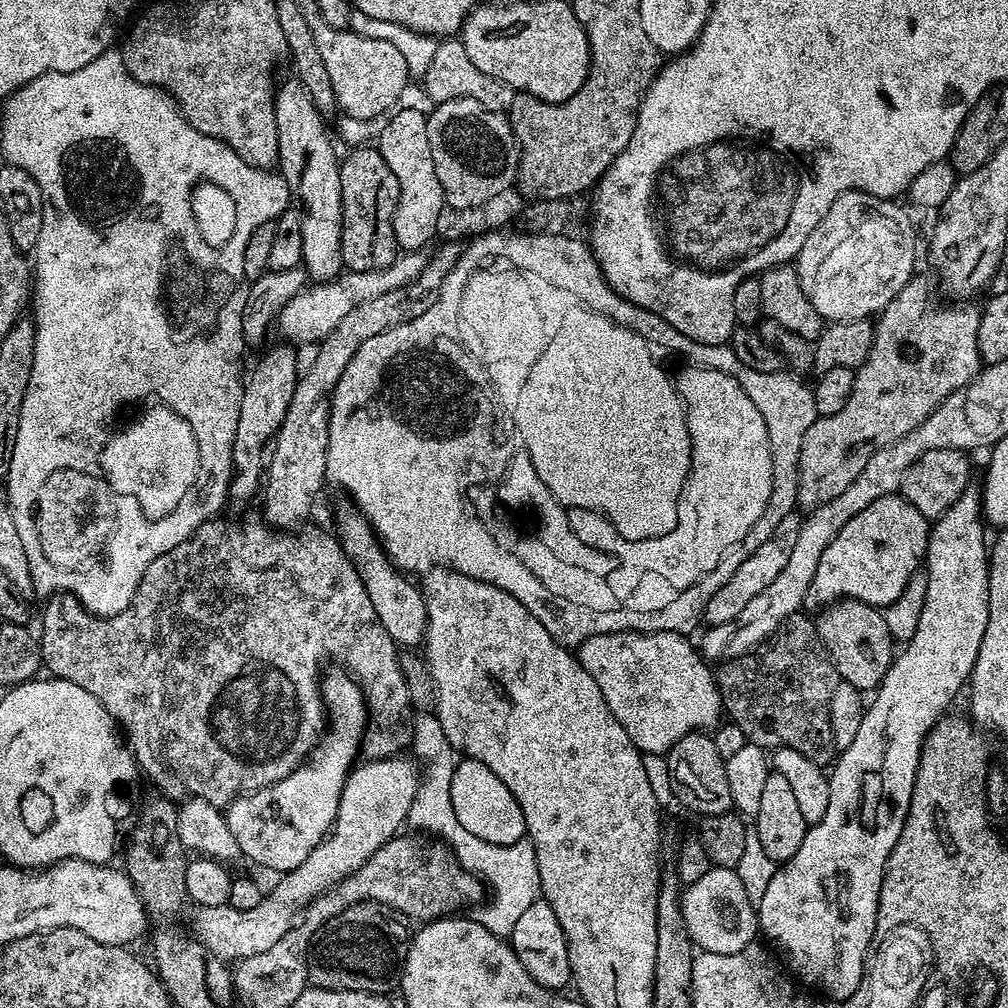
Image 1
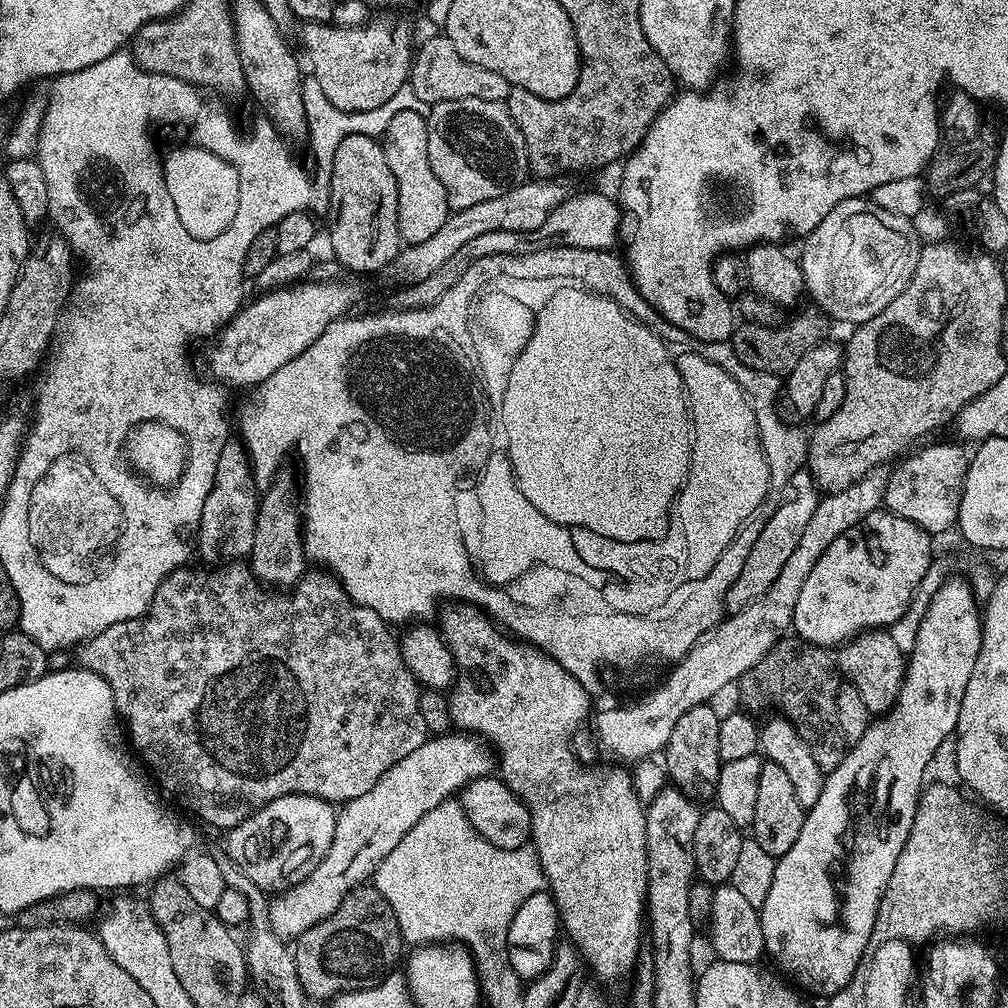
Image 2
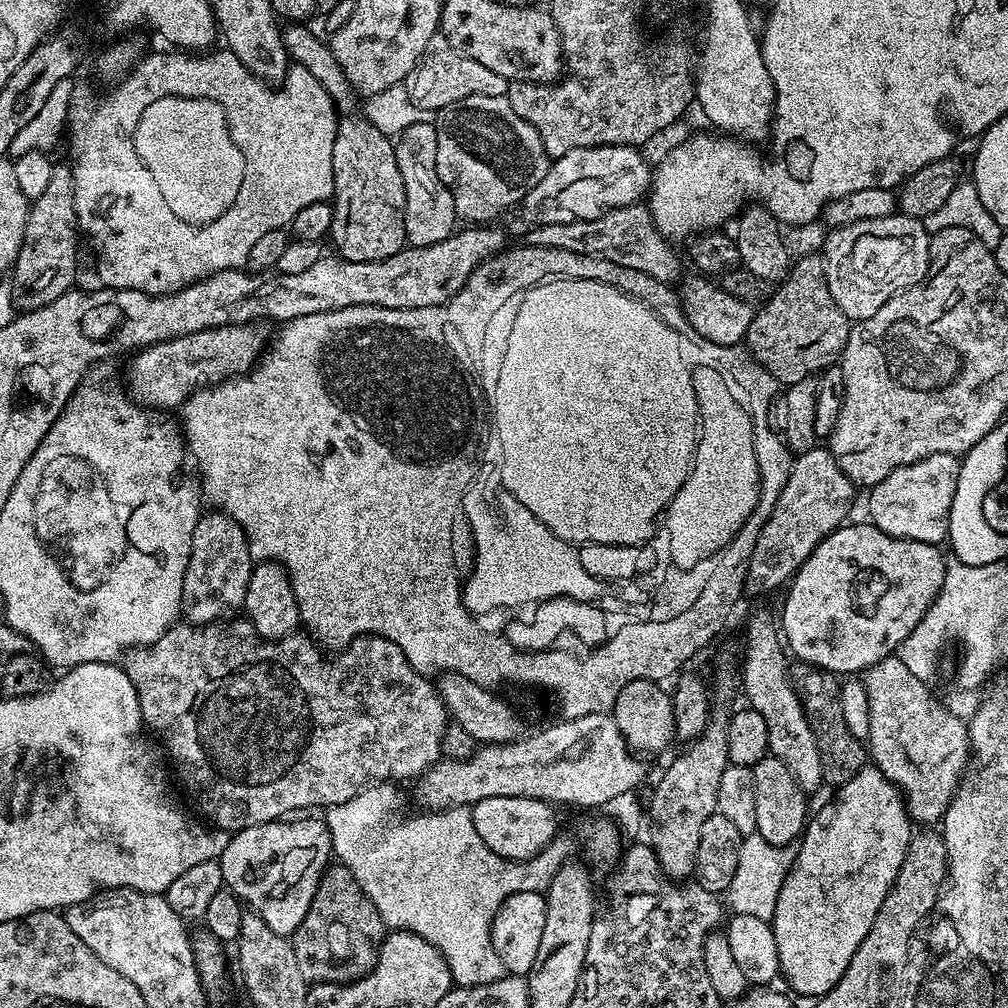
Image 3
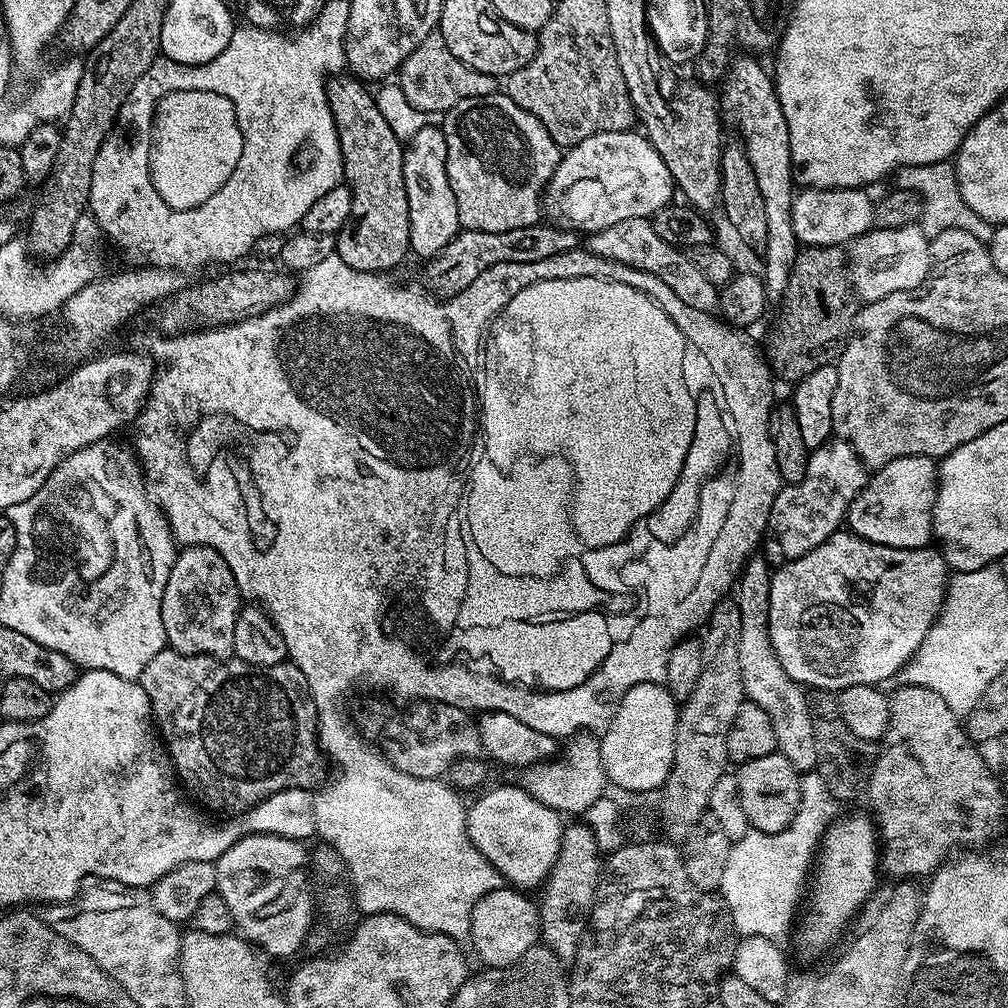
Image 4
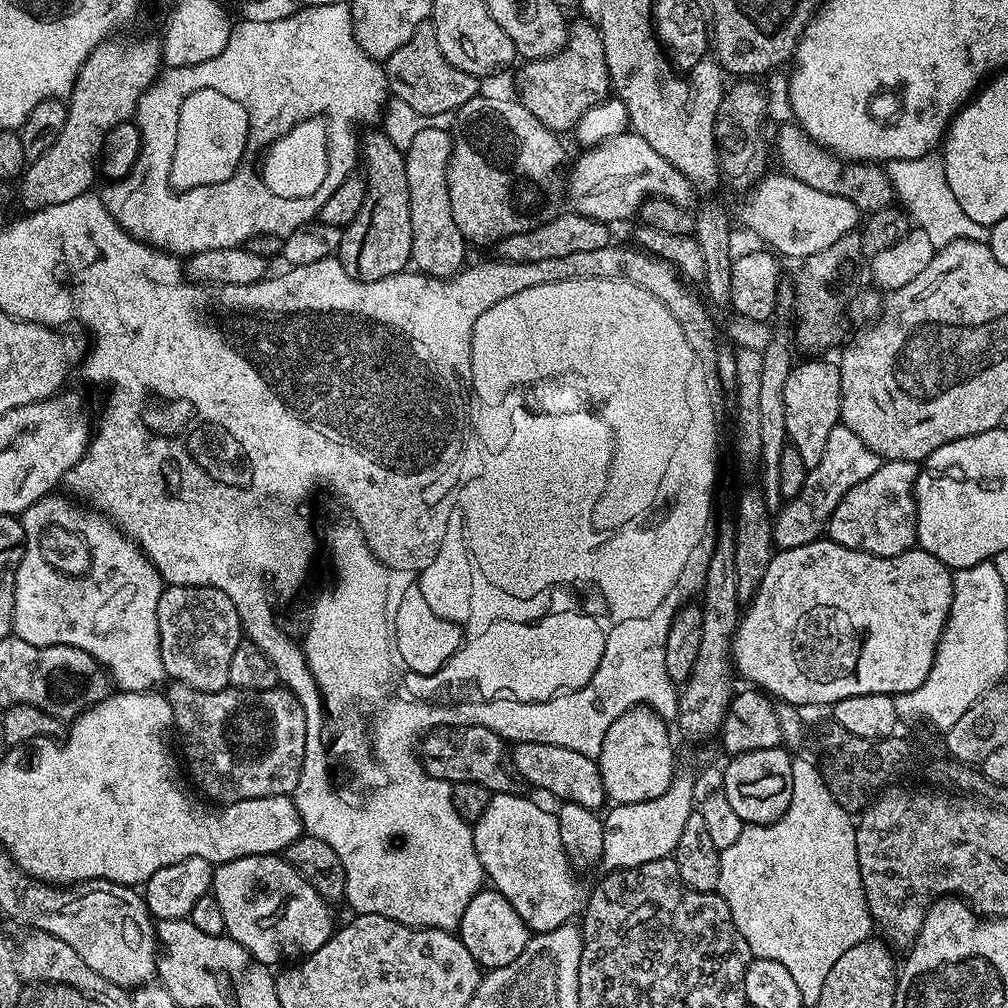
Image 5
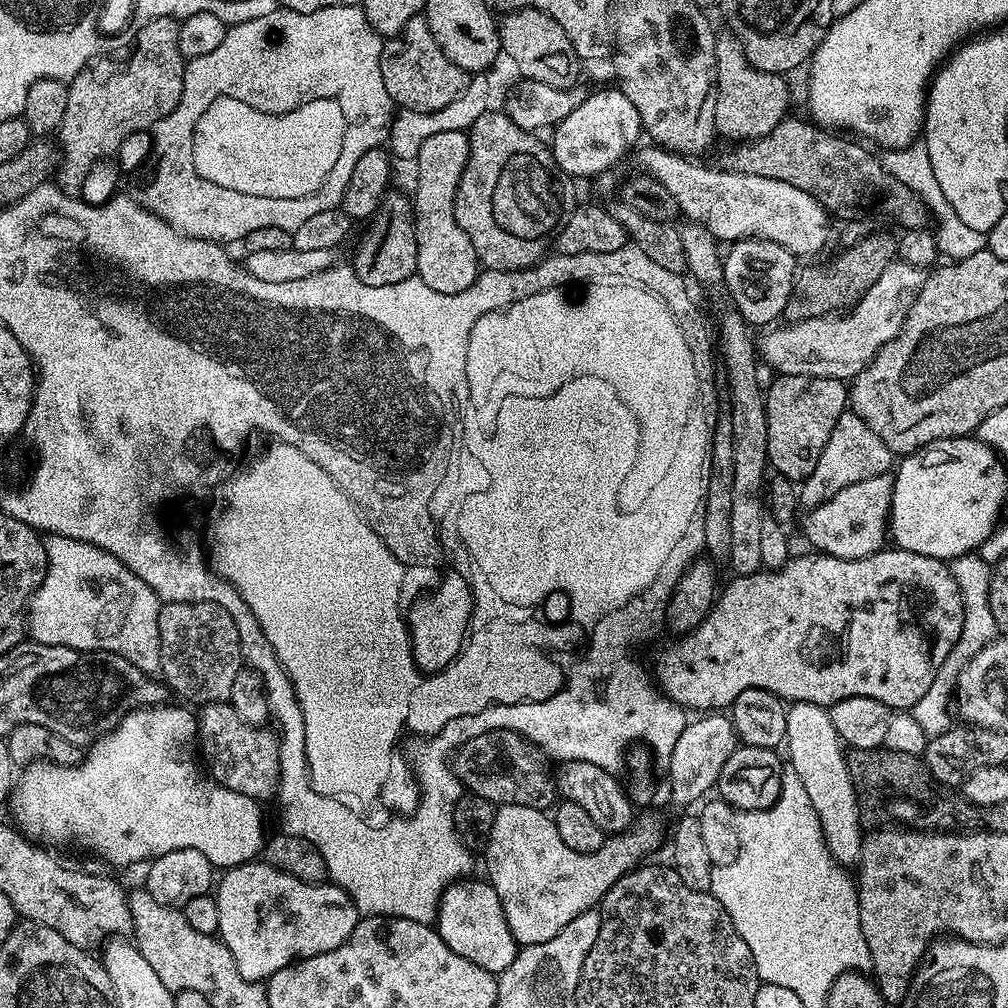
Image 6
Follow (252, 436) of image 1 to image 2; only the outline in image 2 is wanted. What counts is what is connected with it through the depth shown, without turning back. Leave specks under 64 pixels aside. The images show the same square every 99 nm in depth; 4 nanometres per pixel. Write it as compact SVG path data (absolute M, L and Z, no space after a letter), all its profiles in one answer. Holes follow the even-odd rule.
M229 438L226 446L222 446L222 454L218 458L218 470L214 474L214 486L210 490L209 497L206 498L206 506L202 508L200 529L196 532L194 544L198 549L198 556L200 552L201 558L204 559L201 561L212 566L223 566L229 562L240 562L251 557L252 547L254 546L256 515L260 509L256 488L258 489L258 481L252 475L252 464L248 460L248 451L244 449L244 445L239 439Z

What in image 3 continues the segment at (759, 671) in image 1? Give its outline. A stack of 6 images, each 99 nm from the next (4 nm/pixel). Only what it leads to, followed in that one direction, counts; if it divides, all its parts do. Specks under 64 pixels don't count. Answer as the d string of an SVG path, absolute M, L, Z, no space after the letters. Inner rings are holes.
M800 664L800 680L798 676L798 687L796 693L802 702L802 710L806 714L806 722L810 722L810 730L814 730L814 742L818 742L818 754L822 758L822 778L824 784L839 786L850 782L854 774L858 774L860 768L866 764L866 744L865 741L854 738L846 726L846 717L842 715L842 698L840 697L841 681L837 673L828 672L825 668L819 668L813 664Z

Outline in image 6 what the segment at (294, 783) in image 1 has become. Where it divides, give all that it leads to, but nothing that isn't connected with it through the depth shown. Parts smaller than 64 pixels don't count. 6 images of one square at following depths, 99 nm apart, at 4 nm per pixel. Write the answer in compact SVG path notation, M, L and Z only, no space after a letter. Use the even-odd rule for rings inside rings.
M263 862L239 864L236 868L227 869L219 877L214 888L218 902L218 939L234 954L234 966L242 978L257 982L266 982L278 970L287 964L305 960L314 954L326 954L350 938L356 924L362 919L360 911L354 906L349 896L342 894L342 889L331 882L307 884L274 866Z

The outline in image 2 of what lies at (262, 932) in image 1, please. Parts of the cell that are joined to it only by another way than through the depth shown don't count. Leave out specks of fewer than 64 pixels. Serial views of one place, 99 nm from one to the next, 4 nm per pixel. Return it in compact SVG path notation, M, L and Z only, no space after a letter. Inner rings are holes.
M436 734L424 740L422 746L406 754L402 762L394 762L362 798L347 801L337 811L334 838L322 862L310 870L301 884L279 893L269 903L269 922L277 935L295 938L310 930L310 926L330 918L349 893L375 877L376 867L386 854L390 854L434 806L453 799L470 781L493 771L494 752L483 739L472 734L452 735Z

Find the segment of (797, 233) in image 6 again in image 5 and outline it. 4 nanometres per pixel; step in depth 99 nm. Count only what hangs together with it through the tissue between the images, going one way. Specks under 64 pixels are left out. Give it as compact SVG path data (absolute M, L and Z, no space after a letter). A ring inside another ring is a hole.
M631 130L580 153L577 160L575 157L566 181L566 200L572 203L569 205L573 212L612 226L615 220L635 217L641 204L650 196L665 196L675 204L691 205L694 189L682 170L670 166L670 162L666 162L666 158L662 158L646 138ZM778 172L761 177L745 196L740 210L741 225L758 234L763 243L781 257L803 260L816 254L838 242L843 234L855 231L862 218L861 211L848 198L816 190Z

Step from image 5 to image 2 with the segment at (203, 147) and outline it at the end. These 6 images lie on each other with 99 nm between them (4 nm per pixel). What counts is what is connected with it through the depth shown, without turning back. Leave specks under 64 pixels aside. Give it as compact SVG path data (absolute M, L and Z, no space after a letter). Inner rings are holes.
M191 147L176 148L168 157L163 157L166 190L174 202L174 210L178 210L178 222L186 226L186 234L202 240L218 238L240 210L238 170L206 148Z

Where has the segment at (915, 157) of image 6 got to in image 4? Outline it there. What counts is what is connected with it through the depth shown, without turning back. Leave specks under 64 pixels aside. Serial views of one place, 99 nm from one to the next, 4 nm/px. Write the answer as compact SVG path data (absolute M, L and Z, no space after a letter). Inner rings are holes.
M951 161L930 163L926 166L910 166L897 169L895 185L902 189L911 189L921 199L921 211L918 226L924 236L937 236L943 230L962 229L987 243L993 237L994 226L988 220L974 213L962 198L961 188L956 182L956 168Z

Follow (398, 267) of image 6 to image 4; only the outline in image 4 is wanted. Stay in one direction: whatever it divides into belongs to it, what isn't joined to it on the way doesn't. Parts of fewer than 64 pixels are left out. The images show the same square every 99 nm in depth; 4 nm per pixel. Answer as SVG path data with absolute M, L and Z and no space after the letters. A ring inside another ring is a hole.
M343 74L344 76L333 75L327 81L326 87L328 90L328 105L332 111L332 117L336 123L336 133L338 134L338 142L342 150L342 158L344 159L344 174L343 179L346 181L348 189L352 192L354 204L350 206L350 218L346 222L344 229L336 236L336 250L335 255L342 258L342 262L346 262L346 266L350 266L356 272L374 272L377 274L388 274L391 268L396 268L404 260L404 255L409 255L410 249L408 243L410 242L410 210L406 202L406 182L402 178L402 162L404 161L404 144L398 137L395 136L391 126L383 117L383 110L378 103L377 97L371 96L367 92L365 85L361 83L357 77L351 74Z

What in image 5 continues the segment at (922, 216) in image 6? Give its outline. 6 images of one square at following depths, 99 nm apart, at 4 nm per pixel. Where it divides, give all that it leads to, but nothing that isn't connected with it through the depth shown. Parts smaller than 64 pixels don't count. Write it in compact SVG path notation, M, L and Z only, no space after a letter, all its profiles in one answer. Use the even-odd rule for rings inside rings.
M795 122L779 128L772 148L775 161L777 158L785 175L792 176L816 190L848 198L863 213L871 214L893 203L892 186L881 165L869 161L845 161L812 141Z

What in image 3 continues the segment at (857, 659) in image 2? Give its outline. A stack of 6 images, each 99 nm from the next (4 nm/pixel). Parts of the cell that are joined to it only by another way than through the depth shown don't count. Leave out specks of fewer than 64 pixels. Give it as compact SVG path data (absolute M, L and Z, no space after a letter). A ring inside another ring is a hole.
M899 655L887 656L882 658L882 662L865 668L862 679L866 686L866 698L870 701L870 734L866 748L871 763L880 769L880 773L890 783L899 788L909 817L917 825L932 826L935 820L936 823L943 821L944 811L951 808L952 795L960 787L960 781L970 763L967 723L963 719L960 721L954 713L947 712L928 689L931 687L925 681L914 678Z

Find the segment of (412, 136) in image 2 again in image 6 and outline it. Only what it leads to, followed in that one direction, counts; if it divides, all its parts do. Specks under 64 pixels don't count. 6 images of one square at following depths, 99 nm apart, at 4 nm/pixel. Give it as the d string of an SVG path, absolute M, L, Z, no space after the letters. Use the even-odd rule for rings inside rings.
M449 130L445 133L433 134L422 143L414 161L416 167L416 196L411 197L412 214L416 217L416 275L430 290L438 290L438 294L458 294L466 290L476 281L482 271L482 265L474 254L474 245L466 238L466 230L458 226L458 218L454 214L454 202L458 194L458 184L462 182L462 174L466 170L466 162L470 154L467 131Z

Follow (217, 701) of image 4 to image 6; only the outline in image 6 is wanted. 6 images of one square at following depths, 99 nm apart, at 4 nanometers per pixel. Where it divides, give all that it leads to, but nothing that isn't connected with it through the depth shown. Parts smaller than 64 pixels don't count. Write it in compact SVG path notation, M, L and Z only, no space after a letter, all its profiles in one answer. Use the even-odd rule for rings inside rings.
M227 702L203 705L198 712L198 752L207 775L257 802L265 802L271 796L273 799L280 782L280 742L277 733L269 728L255 728L242 722Z

